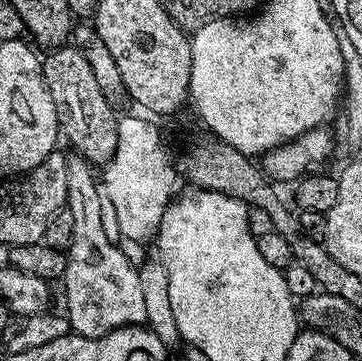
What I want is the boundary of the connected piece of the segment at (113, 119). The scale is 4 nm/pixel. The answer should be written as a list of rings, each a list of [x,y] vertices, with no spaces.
[[[62,47],[44,54],[43,68],[64,140],[66,137],[90,166],[104,167],[115,155],[119,117],[107,99],[103,99],[103,91],[99,91],[99,83],[91,72],[91,63],[87,63],[82,50]]]

